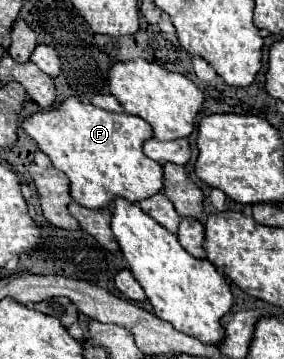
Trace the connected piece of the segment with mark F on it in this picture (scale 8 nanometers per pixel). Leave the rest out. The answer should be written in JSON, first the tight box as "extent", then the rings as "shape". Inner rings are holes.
{"extent":[23,98,163,208],"shape":[[[67,98],[51,110],[29,116],[23,122],[23,130],[51,158],[53,166],[67,174],[73,200],[85,208],[107,208],[115,198],[137,204],[163,190],[163,166],[143,154],[143,142],[153,138],[153,130],[139,116],[115,114],[83,104],[77,98]]]}

